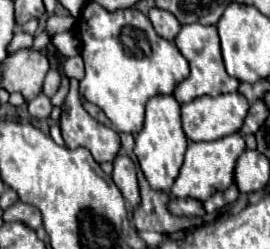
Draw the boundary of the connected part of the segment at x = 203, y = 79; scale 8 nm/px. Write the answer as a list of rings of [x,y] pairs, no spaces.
[[[200,23],[184,25],[176,37],[176,47],[190,63],[190,75],[174,91],[174,97],[178,99],[178,103],[188,103],[202,95],[216,97],[222,93],[234,93],[238,89],[240,81],[230,77],[224,69],[224,61],[222,61],[222,53],[220,53],[220,39],[218,39],[214,25],[200,25]]]

